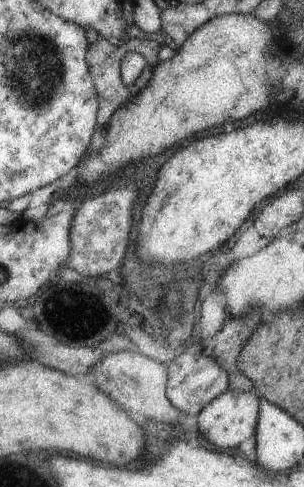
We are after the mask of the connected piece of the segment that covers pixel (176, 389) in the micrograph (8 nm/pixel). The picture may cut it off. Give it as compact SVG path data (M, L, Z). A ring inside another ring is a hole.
M199 350L184 352L174 357L166 364L167 379L165 382L165 395L168 402L184 414L196 414L227 389L227 374L208 356Z

